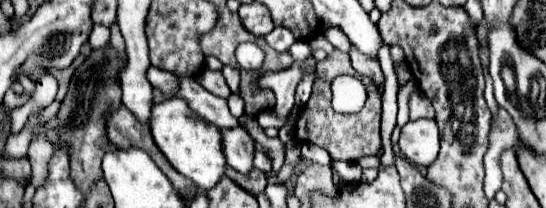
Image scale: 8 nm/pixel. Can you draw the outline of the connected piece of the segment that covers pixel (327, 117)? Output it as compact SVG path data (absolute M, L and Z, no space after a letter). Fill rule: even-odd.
M366 77L366 91L368 99L362 111L358 113L336 113L330 107L330 97L326 97L324 111L308 111L308 125L296 127L296 139L298 141L310 141L318 147L324 147L332 159L342 161L356 161L364 155L376 155L380 151L380 113L382 113L382 91L380 87Z

